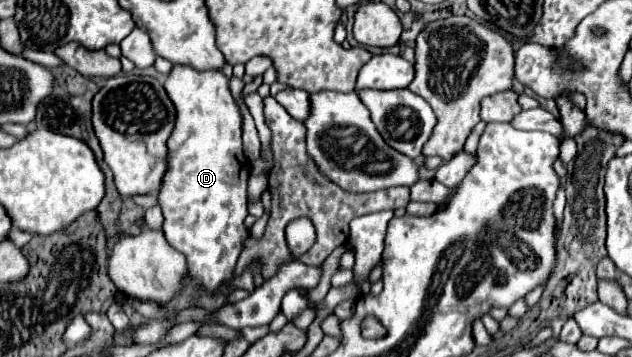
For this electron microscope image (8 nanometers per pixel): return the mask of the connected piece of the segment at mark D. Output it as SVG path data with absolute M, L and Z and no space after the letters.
M176 65L168 73L164 87L170 99L176 103L176 127L168 139L170 149L170 167L168 175L164 177L164 187L158 193L160 207L164 213L164 235L166 241L182 251L188 259L190 279L182 289L182 295L166 303L164 309L180 311L186 307L204 307L216 311L224 305L224 295L208 295L214 293L222 281L232 279L238 255L248 239L248 229L244 227L244 219L248 215L246 203L246 185L250 175L250 163L246 167L246 155L242 151L242 115L236 99L230 91L230 77L226 77L220 69L212 71L198 71L190 65Z

